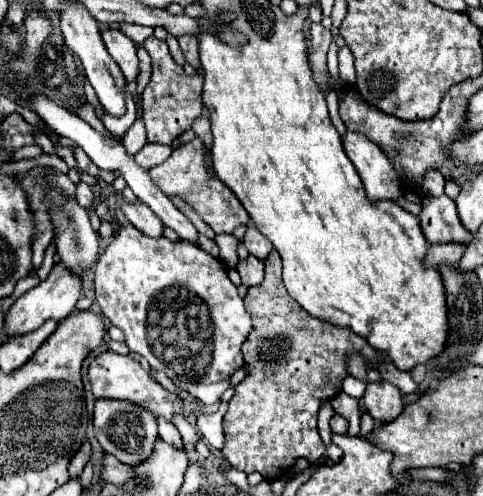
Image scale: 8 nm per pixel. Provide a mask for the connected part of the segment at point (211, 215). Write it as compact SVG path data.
M193 138L189 144L179 146L173 150L173 154L159 166L149 170L153 182L167 194L181 196L189 206L197 210L197 214L203 218L205 224L213 228L217 234L229 234L237 226L249 222L247 210L241 206L241 202L235 198L235 194L213 174L213 170L205 164L205 144L201 138Z

